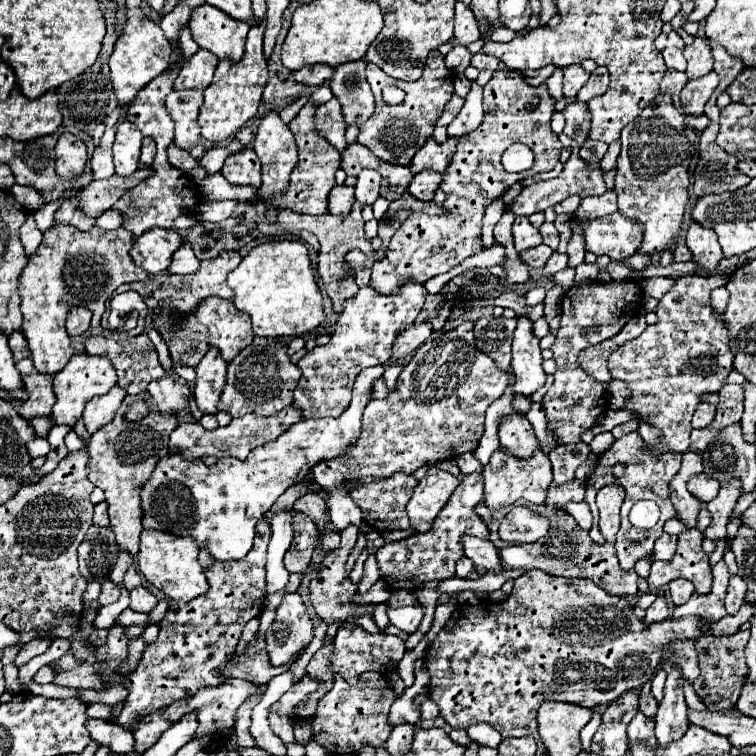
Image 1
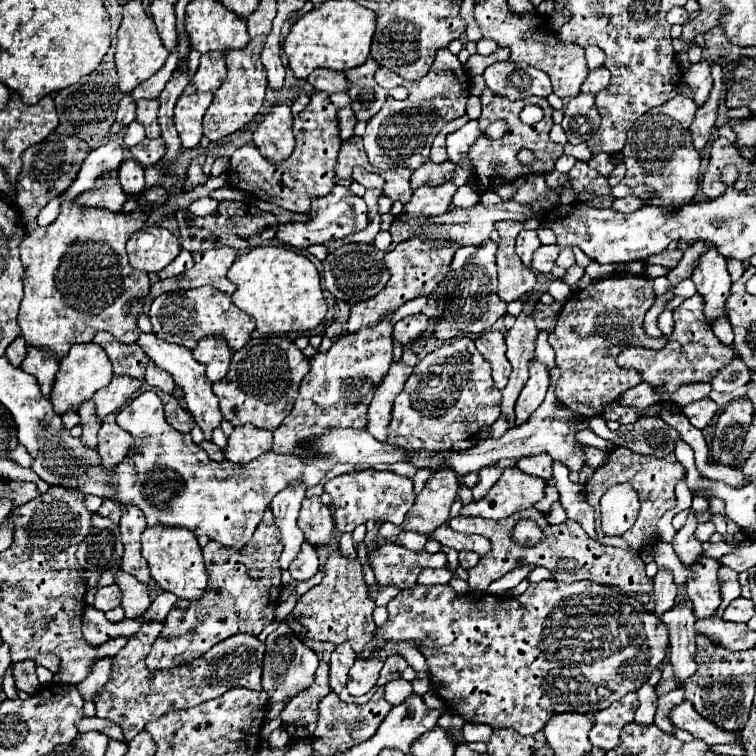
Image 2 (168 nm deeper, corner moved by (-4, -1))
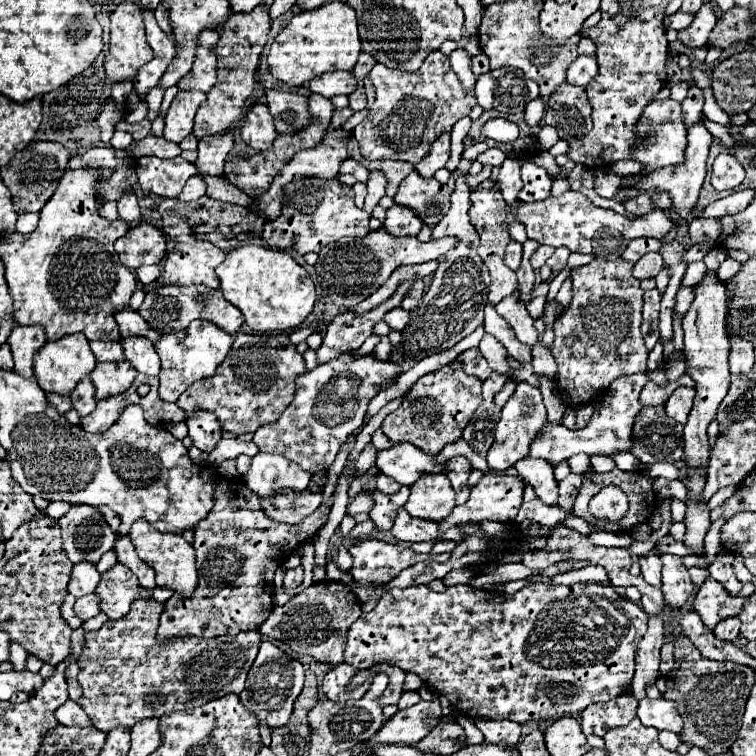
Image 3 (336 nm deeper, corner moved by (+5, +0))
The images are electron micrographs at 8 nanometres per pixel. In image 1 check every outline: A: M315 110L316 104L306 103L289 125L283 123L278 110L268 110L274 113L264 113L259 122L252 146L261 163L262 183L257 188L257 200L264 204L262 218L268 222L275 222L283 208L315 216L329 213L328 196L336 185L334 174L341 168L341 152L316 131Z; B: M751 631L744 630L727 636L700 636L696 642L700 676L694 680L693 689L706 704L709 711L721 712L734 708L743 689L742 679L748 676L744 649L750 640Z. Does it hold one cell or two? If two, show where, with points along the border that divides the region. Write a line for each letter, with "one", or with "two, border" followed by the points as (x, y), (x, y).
A: two, border (289, 125), (298, 159), (289, 173), (286, 191), (272, 199), (275, 205), (283, 207)
B: one

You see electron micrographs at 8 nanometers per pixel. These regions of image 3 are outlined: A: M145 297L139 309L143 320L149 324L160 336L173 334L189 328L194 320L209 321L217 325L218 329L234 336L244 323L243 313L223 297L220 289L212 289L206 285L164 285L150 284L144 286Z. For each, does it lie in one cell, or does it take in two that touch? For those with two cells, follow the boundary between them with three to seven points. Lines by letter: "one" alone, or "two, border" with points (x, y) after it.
A: one

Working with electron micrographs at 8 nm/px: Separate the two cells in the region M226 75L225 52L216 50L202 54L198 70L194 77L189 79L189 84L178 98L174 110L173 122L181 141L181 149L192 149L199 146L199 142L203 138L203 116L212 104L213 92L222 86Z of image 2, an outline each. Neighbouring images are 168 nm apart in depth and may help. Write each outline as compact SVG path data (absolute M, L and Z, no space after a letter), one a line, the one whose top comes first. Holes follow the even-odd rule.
M216 50L202 54L198 70L194 77L189 79L189 84L185 87L183 94L191 95L201 91L214 92L222 86L226 75L225 52Z
M196 92L191 95L181 94L178 98L173 122L181 141L181 149L199 146L203 138L203 116L212 104L213 92Z

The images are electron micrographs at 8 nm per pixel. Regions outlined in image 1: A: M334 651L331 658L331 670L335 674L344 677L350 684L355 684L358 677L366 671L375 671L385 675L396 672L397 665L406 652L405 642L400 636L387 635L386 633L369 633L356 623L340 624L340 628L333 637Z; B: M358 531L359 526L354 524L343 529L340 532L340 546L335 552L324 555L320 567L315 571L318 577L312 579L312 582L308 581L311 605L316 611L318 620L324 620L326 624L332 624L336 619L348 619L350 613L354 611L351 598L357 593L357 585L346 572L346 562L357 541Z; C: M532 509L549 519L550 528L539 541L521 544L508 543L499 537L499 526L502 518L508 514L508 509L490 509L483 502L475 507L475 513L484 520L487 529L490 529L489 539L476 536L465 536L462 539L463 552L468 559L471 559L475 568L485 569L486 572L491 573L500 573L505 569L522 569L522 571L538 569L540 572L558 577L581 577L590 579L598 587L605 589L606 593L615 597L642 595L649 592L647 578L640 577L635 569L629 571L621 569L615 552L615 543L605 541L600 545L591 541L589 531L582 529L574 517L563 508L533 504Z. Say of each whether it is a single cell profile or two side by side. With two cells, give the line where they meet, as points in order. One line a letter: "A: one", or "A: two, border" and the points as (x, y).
A: one
B: one
C: two, border (489, 539), (495, 547), (501, 566), (504, 569)

